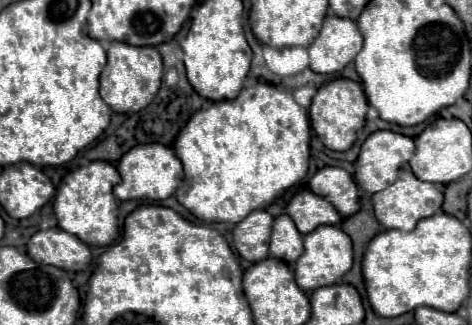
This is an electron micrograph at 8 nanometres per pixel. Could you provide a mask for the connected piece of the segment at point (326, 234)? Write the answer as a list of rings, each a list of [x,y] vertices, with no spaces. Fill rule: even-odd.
[[[321,225],[303,237],[305,251],[295,265],[295,281],[303,291],[313,291],[323,285],[337,283],[353,265],[353,245],[349,235],[335,225]]]

